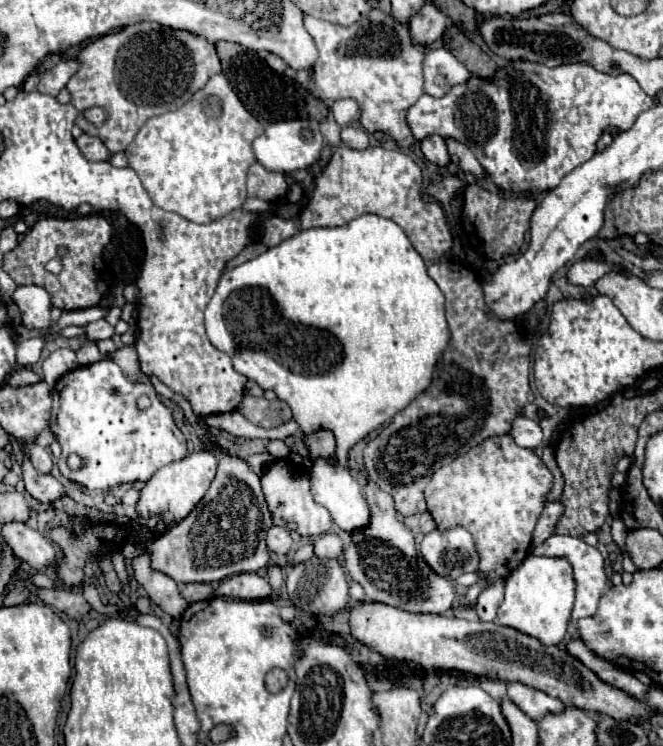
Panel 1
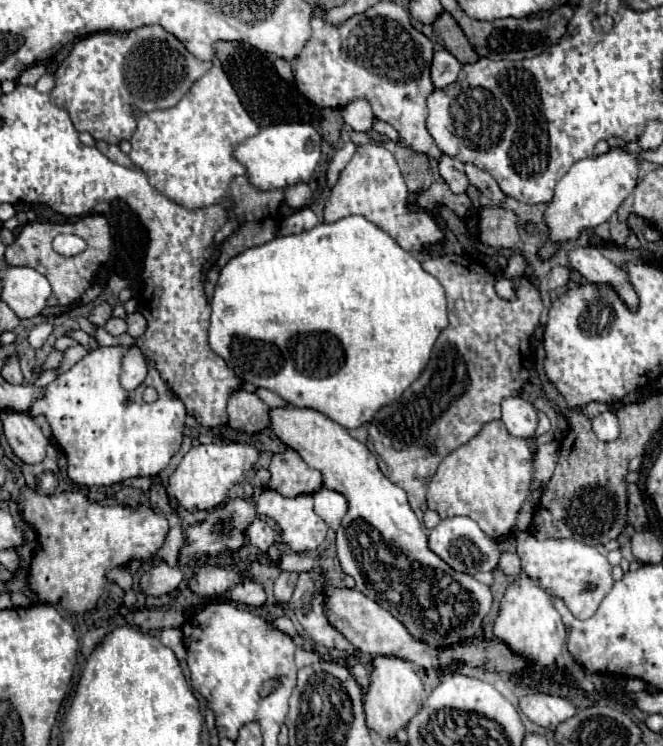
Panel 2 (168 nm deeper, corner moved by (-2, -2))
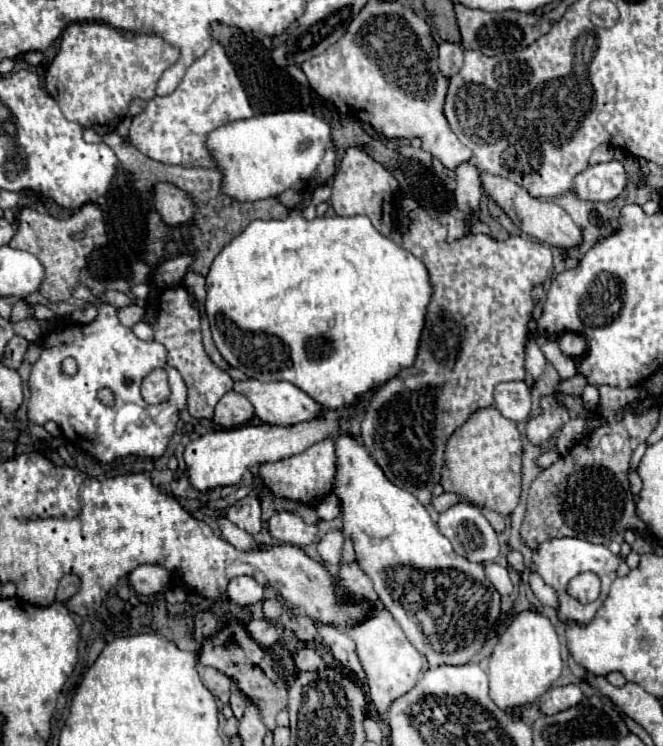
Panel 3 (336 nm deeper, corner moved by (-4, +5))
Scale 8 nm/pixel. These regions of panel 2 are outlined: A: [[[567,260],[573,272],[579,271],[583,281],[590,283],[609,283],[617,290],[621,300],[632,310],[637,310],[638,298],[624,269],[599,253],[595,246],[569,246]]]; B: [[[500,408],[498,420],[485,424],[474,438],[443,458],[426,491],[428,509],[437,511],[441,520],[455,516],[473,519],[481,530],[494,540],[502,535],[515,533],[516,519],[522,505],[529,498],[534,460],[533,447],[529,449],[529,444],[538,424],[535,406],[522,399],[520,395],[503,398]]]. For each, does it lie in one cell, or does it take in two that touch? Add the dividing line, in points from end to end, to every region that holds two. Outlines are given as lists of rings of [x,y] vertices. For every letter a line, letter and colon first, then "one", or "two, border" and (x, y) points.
A: one
B: two, border (500, 419), (511, 434), (529, 441)

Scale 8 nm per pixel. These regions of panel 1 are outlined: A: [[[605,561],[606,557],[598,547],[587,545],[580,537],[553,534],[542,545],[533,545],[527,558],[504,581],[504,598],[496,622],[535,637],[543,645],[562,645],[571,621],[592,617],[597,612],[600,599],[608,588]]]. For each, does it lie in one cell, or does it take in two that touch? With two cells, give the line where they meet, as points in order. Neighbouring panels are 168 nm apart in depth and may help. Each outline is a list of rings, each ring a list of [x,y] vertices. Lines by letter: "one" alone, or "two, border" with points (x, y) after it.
A: two, border (530, 552), (537, 555), (561, 555), (572, 567), (575, 587), (571, 620)

